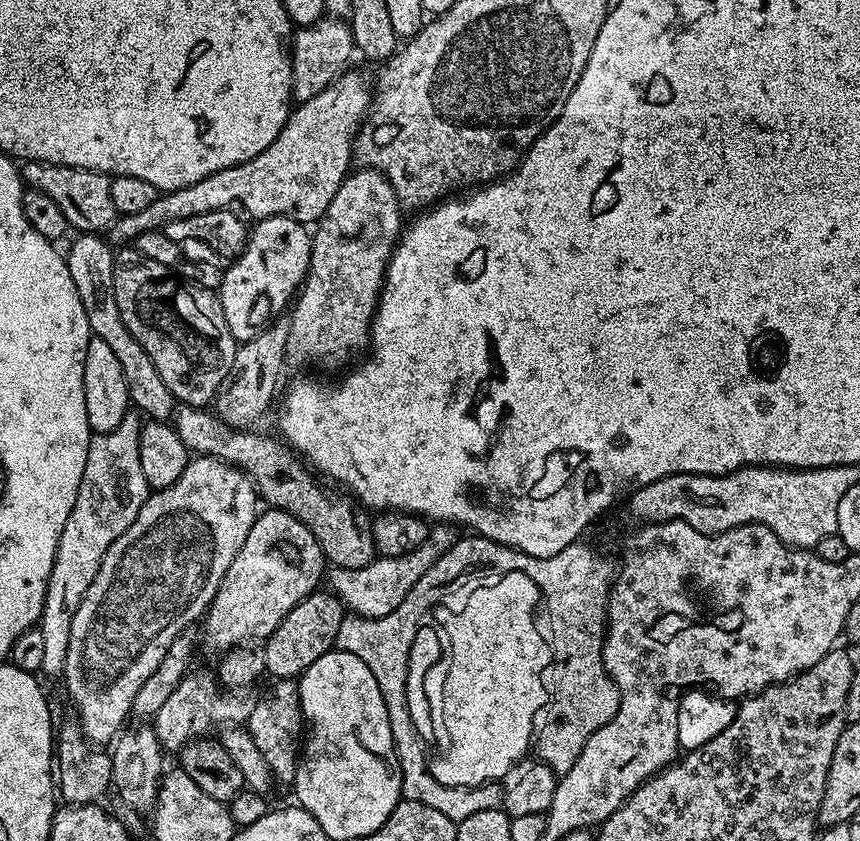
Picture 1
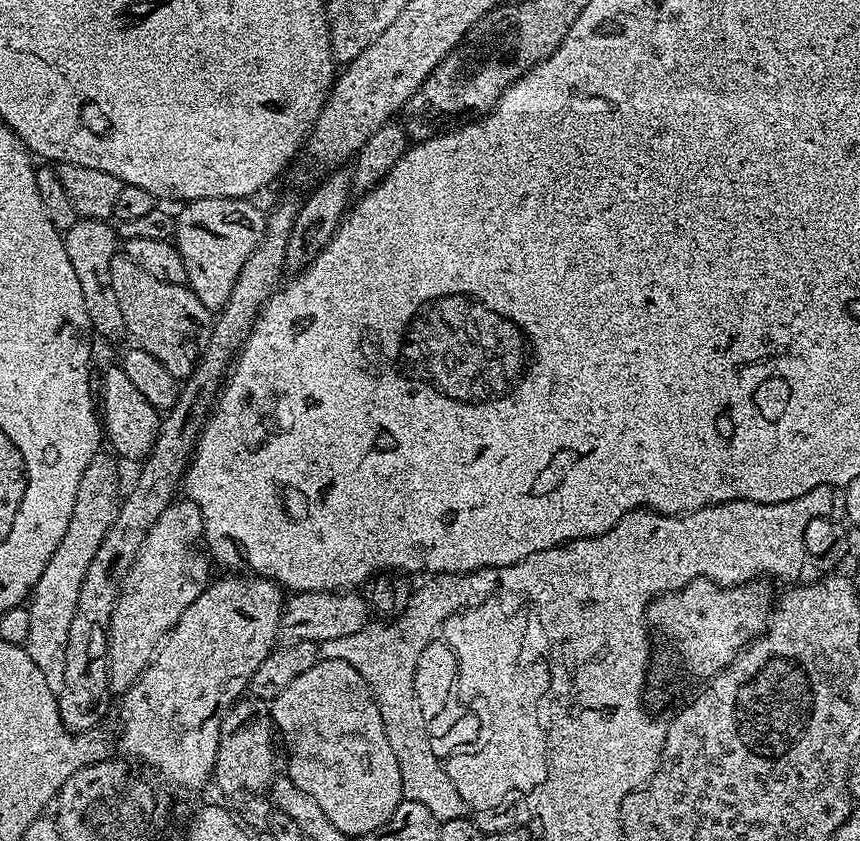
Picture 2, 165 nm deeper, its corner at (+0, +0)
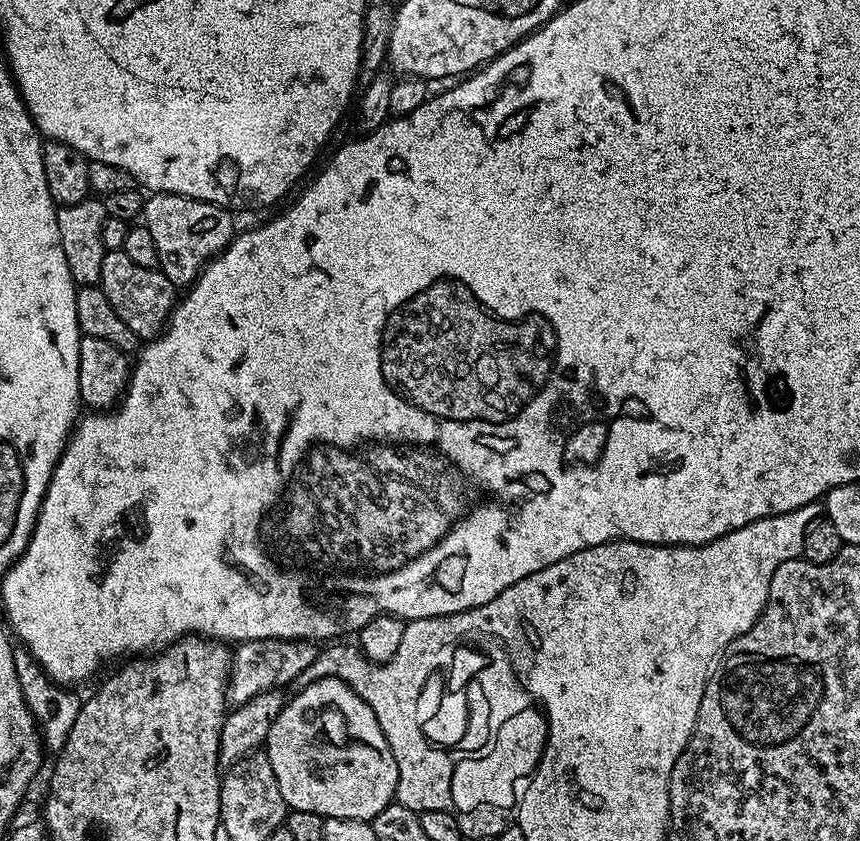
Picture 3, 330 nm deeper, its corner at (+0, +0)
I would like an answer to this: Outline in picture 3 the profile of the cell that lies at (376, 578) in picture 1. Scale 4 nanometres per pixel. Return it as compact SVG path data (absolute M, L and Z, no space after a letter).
M245 640L237 648L232 652L232 671L228 673L228 699L233 705L250 702L250 698L272 688L291 685L314 662L318 651L317 645L307 640Z

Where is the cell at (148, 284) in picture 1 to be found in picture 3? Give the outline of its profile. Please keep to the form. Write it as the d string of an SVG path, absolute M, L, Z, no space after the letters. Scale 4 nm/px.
M105 251L102 258L102 278L100 289L110 298L110 306L118 313L118 318L134 330L134 334L141 341L155 340L164 330L172 309L178 303L177 285L166 278L166 274L159 268L138 266L130 258L126 258L124 251Z

